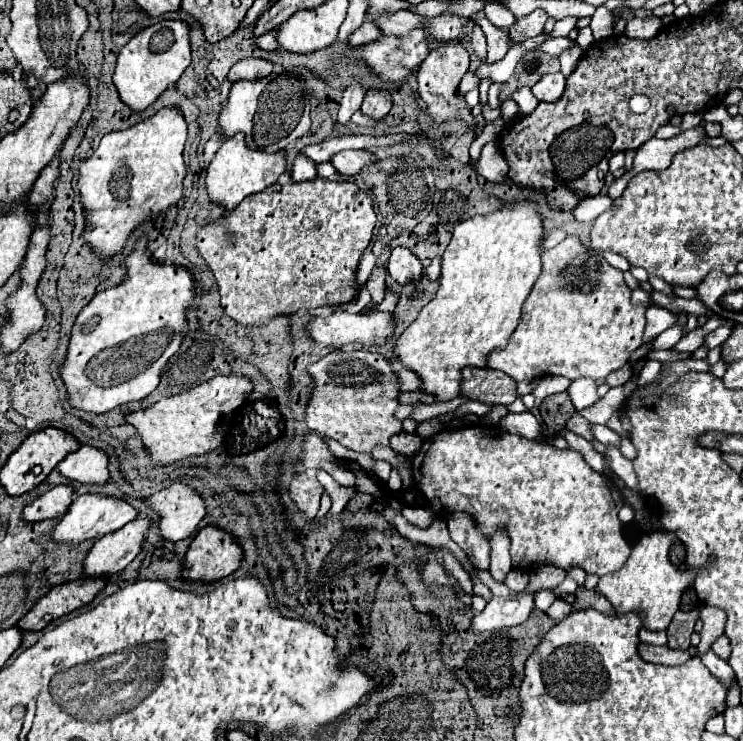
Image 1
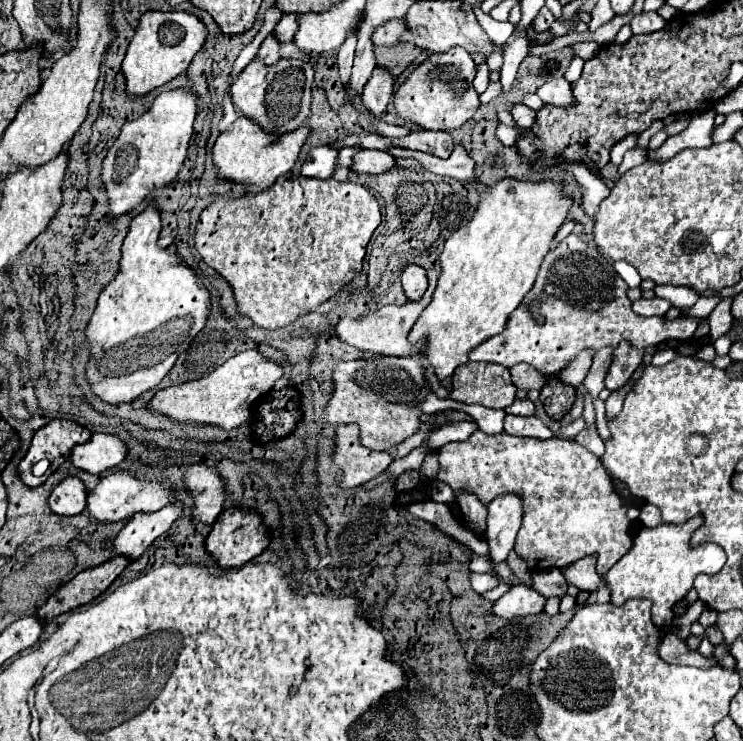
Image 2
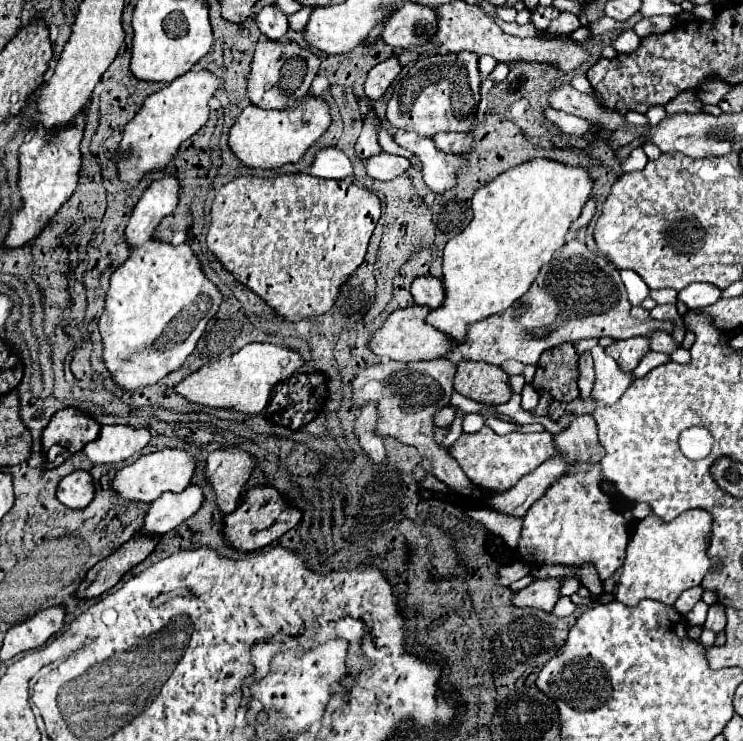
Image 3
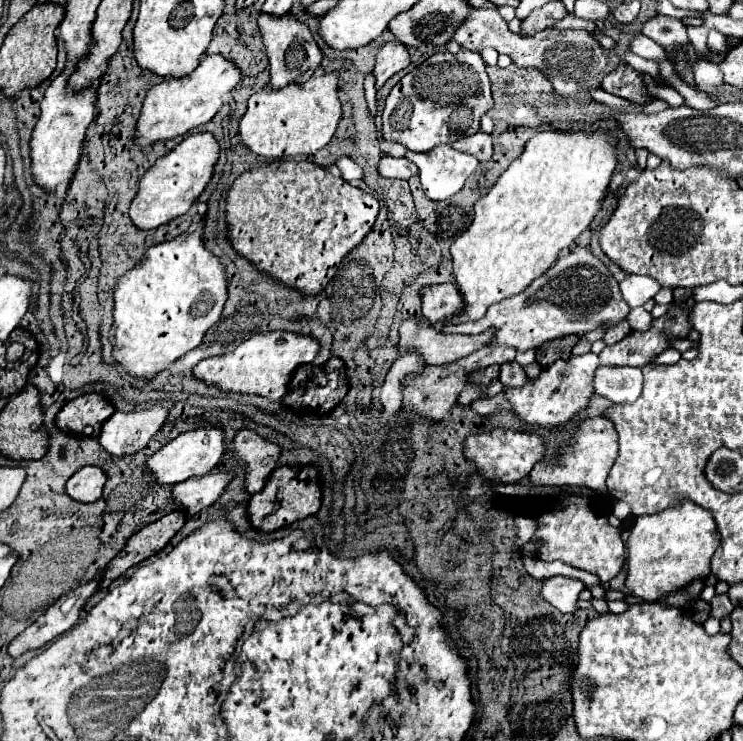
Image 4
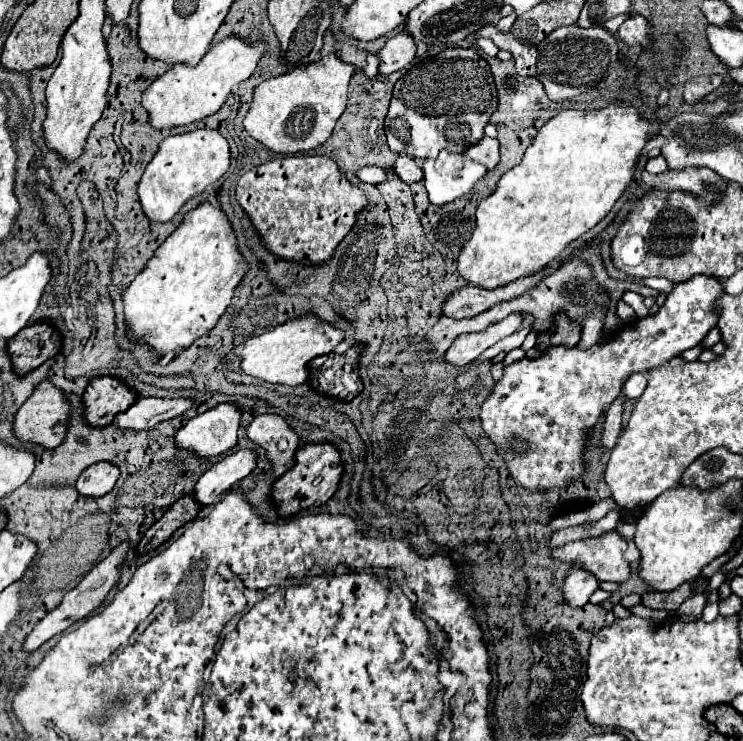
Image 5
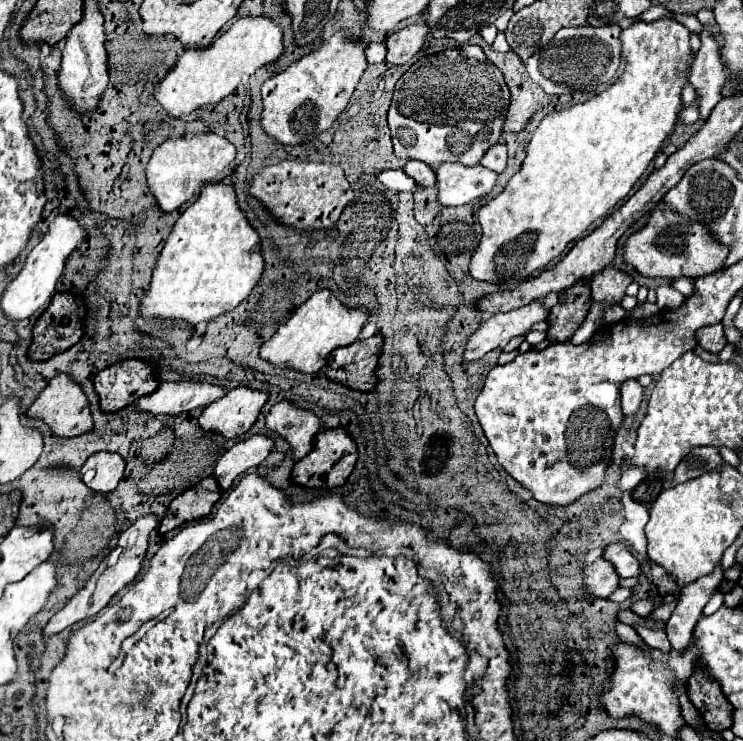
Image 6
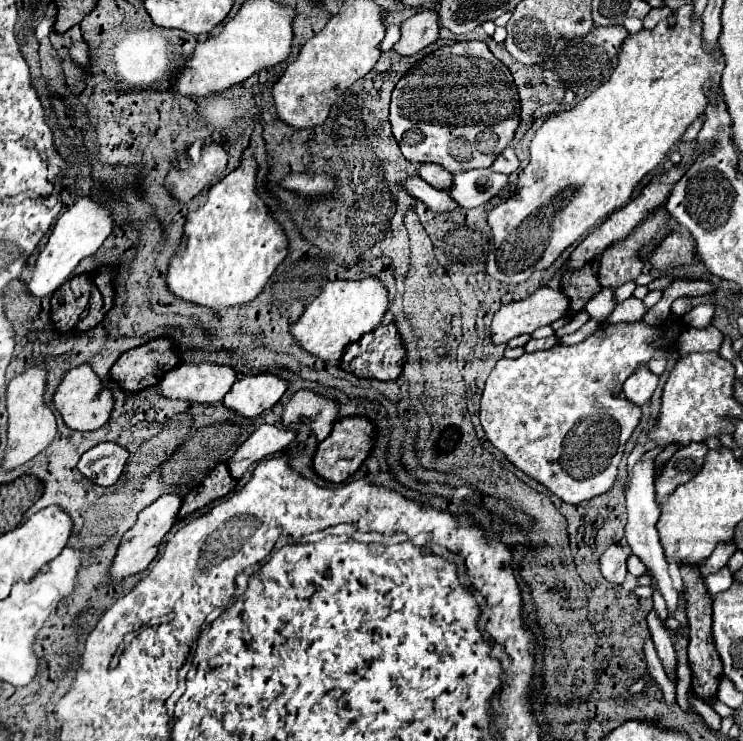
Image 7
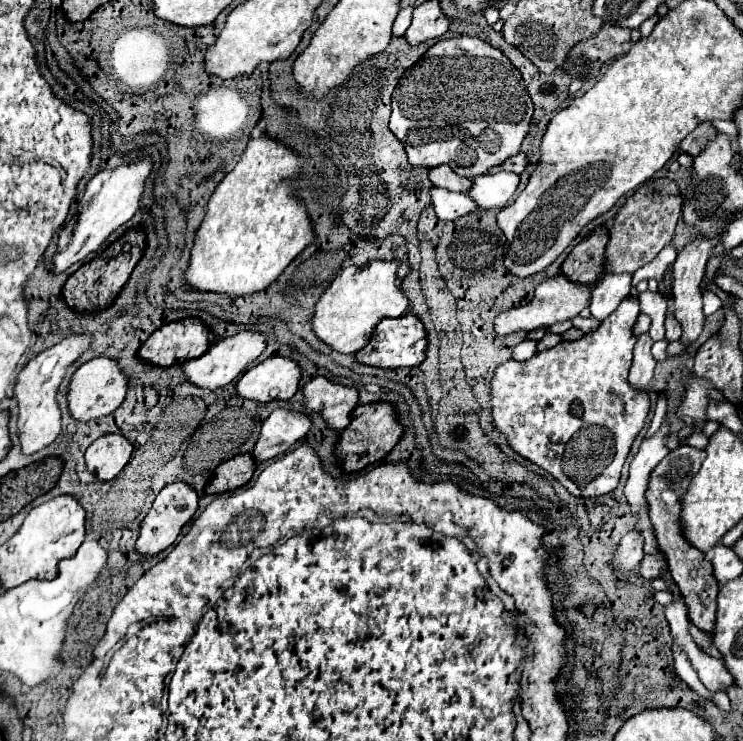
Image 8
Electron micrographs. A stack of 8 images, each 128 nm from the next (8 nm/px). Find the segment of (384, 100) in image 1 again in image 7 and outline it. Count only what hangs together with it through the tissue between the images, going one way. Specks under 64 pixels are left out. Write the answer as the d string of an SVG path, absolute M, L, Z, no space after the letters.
M420 10L402 22L402 36L394 44L394 50L402 56L412 56L436 42L440 36L440 24L436 10Z

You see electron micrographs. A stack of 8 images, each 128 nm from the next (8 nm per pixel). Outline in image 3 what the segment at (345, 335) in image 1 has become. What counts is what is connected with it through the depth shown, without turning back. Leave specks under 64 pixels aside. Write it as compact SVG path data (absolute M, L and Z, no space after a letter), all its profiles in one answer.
M414 304L411 307L398 309L388 316L384 326L370 338L368 346L374 354L382 356L384 360L400 360L400 362L418 362L418 360L436 360L446 358L446 354L452 350L452 340L438 332L434 326L424 324L424 318L430 313L427 306Z

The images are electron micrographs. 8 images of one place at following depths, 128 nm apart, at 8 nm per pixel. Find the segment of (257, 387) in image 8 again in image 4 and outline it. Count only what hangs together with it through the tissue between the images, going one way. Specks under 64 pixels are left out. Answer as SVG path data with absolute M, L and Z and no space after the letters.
M200 426L196 430L182 432L174 440L170 440L160 452L150 456L150 460L146 462L146 468L156 474L156 482L160 482L160 484L184 482L184 480L188 480L192 476L208 474L222 460L224 448L226 448L224 430L220 426L212 426L212 428Z

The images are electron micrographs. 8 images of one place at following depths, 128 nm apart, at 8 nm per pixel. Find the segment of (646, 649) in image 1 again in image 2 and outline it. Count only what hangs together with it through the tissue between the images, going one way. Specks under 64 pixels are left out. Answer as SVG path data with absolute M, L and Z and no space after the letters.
M666 634L662 640L658 654L662 660L670 664L688 664L688 666L698 666L698 668L714 668L718 666L716 658L706 658L698 650L690 650L684 640L680 640L676 634Z

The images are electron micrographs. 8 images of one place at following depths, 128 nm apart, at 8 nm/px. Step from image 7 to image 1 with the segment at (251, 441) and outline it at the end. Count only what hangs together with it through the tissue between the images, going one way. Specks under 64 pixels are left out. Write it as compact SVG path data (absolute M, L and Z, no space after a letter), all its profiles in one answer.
M136 518L130 524L110 532L110 536L96 540L84 560L84 574L94 578L122 572L142 550L142 540L146 540L150 526L150 518Z

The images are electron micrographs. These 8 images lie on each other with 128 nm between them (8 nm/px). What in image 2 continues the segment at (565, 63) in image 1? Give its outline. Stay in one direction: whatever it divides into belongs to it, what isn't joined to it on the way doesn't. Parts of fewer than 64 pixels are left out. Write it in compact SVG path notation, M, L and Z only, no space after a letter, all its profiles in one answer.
M578 56L572 58L572 62L570 62L568 70L566 70L566 80L568 82L576 82L580 78L580 74L582 74L582 66L584 66L582 58L578 58Z

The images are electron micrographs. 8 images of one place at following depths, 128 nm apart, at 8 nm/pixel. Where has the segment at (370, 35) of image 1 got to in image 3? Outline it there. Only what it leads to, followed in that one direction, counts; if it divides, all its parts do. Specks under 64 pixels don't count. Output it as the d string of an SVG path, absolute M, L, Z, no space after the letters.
M406 2L394 12L394 16L390 16L382 38L386 44L398 48L424 46L426 42L432 42L434 28L438 28L438 16L434 16L434 8Z

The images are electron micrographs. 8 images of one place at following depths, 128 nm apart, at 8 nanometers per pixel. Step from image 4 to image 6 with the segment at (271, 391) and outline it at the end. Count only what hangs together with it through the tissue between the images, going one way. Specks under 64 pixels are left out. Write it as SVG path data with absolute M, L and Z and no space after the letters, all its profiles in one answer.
M318 290L314 292L294 314L292 318L278 328L278 332L262 346L262 358L270 360L272 364L286 364L294 366L302 372L318 372L326 366L326 360L332 350L338 346L348 346L358 340L370 312L356 306L342 304L332 290Z

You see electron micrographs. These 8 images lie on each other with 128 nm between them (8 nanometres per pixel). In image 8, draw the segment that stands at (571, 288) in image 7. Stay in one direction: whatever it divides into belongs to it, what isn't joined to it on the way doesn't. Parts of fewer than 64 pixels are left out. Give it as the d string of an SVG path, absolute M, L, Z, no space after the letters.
M596 226L568 254L568 258L562 264L562 272L572 282L582 282L582 284L594 282L598 278L598 274L602 272L604 250L606 250L608 240L610 240L610 236L608 236L606 226Z

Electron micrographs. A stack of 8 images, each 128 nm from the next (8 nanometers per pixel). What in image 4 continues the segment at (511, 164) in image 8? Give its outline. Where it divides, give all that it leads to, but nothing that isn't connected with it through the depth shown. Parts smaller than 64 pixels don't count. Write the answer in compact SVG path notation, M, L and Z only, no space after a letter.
M476 132L474 136L464 138L460 142L452 144L456 150L476 156L480 162L488 162L494 154L494 146L492 146L492 136L484 134L484 132Z

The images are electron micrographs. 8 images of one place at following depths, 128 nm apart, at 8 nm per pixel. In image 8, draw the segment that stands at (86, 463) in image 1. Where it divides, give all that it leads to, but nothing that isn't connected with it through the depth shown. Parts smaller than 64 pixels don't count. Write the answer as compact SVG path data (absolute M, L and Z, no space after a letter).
M242 330L230 338L216 342L214 346L210 346L210 350L206 354L202 354L194 360L188 360L184 364L184 374L188 376L188 380L192 384L216 390L216 388L222 388L222 386L230 384L232 380L236 380L264 350L266 350L266 336L264 334L254 332L254 330Z

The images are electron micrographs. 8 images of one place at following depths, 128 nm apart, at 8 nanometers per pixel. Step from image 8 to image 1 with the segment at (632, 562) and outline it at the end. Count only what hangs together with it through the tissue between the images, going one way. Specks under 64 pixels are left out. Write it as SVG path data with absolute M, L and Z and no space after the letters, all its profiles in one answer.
M512 594L508 598L494 596L486 608L472 618L476 632L494 632L528 620L534 610L534 594Z

